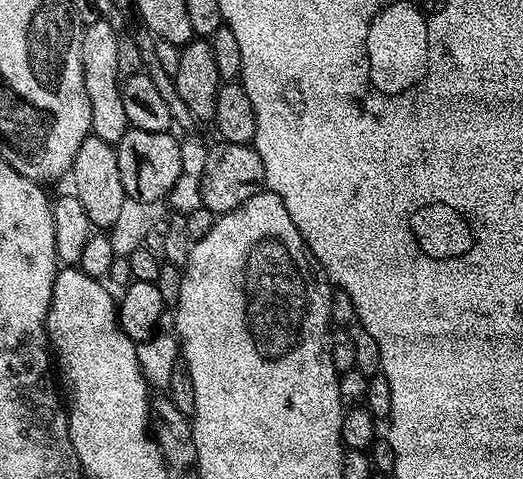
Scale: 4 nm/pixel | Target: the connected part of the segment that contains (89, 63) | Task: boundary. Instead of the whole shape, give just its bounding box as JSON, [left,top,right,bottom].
[82,17,129,144]

